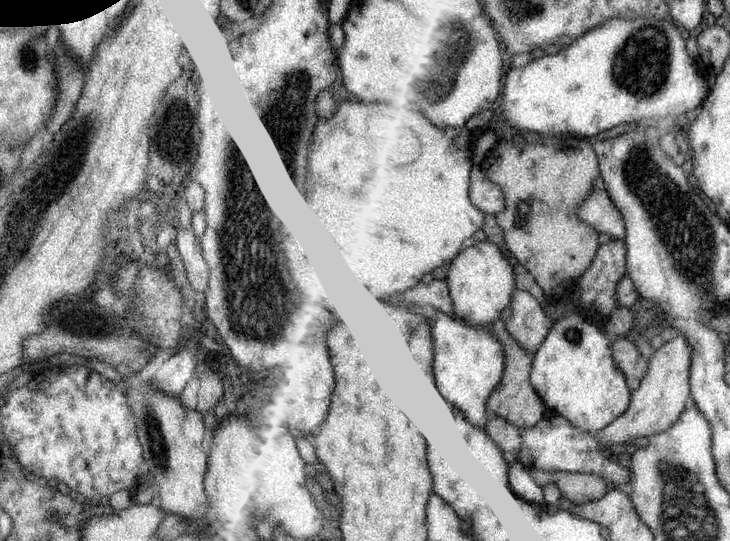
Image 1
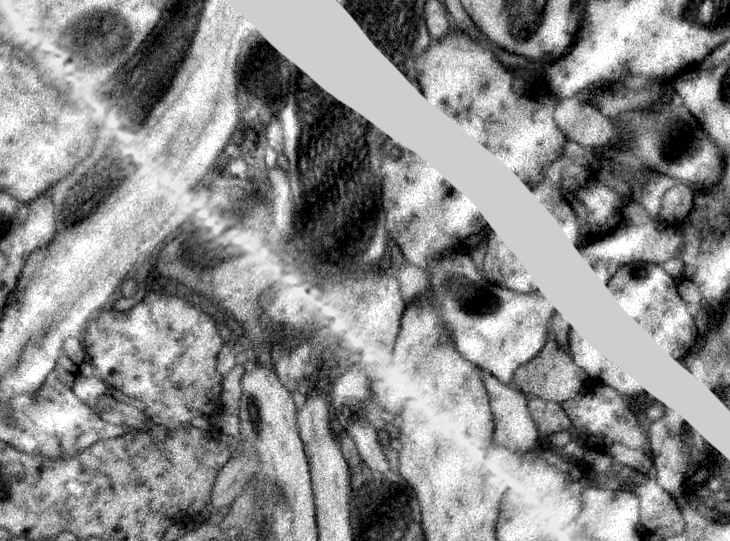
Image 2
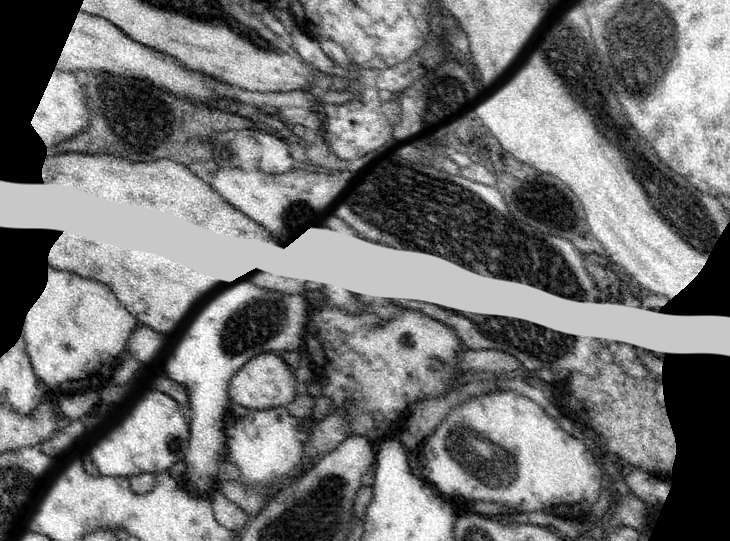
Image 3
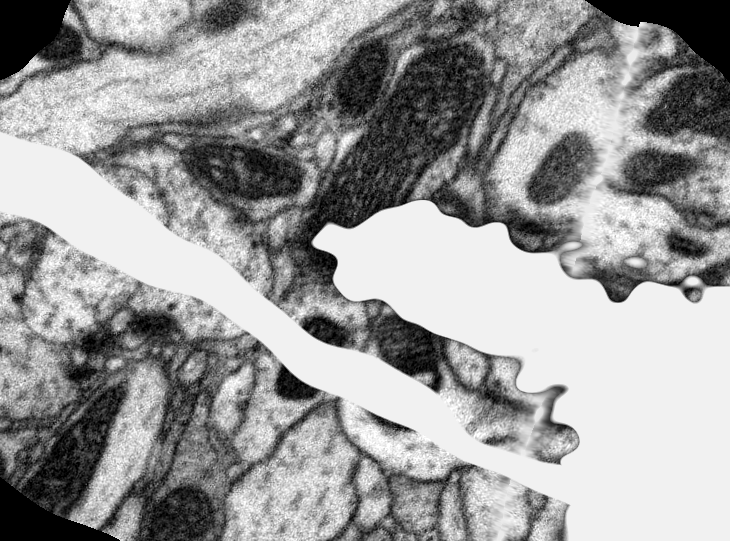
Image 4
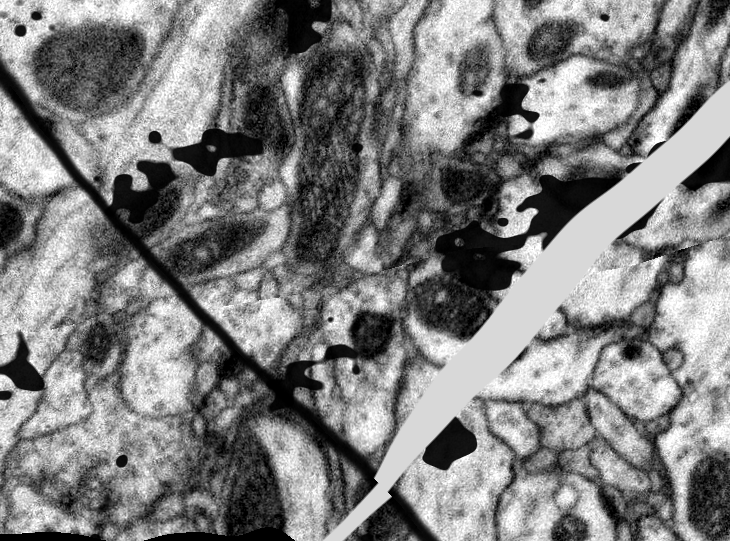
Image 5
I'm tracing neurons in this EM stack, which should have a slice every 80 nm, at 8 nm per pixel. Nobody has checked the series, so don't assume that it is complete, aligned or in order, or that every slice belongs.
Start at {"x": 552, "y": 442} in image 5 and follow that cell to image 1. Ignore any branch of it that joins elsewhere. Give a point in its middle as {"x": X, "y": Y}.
{"x": 514, "y": 399}

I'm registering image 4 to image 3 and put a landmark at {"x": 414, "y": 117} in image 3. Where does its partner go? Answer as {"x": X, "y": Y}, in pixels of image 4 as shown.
{"x": 235, "y": 197}

